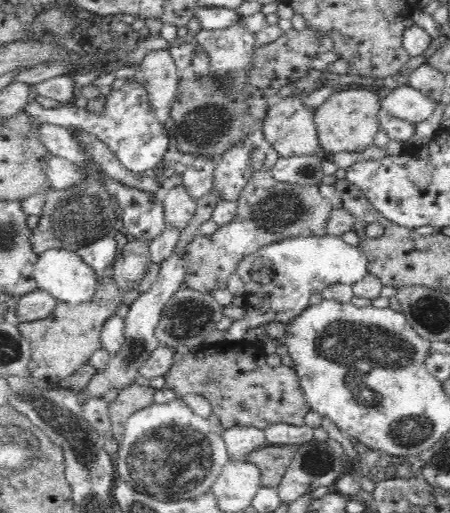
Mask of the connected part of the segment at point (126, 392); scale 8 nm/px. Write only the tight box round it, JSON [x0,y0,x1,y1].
[109,382,154,441]

